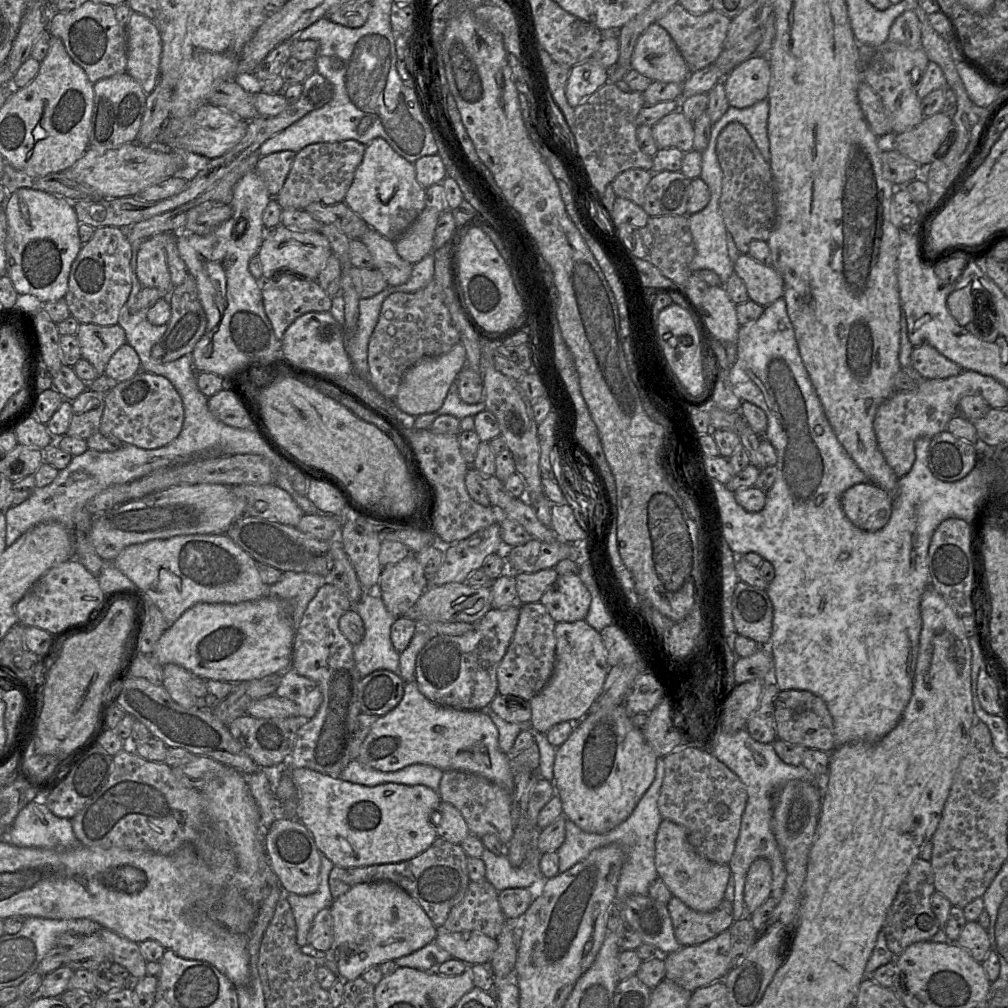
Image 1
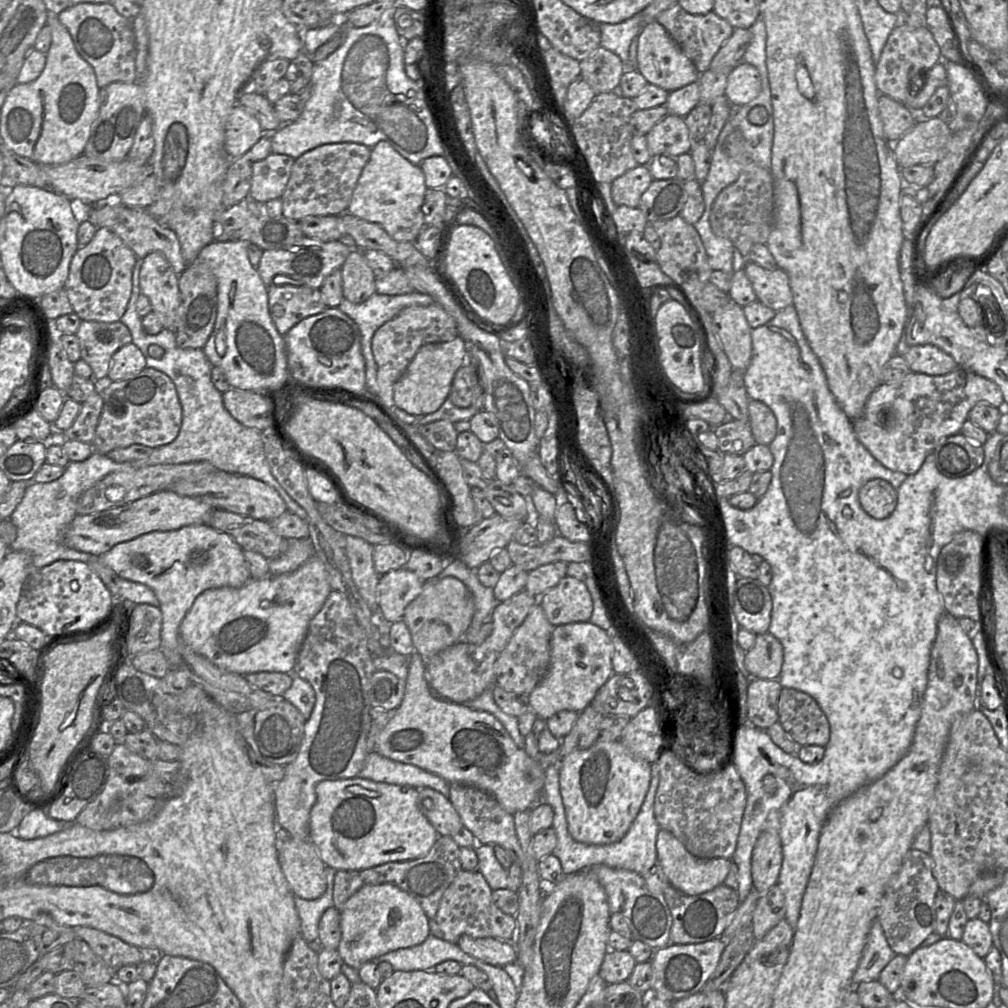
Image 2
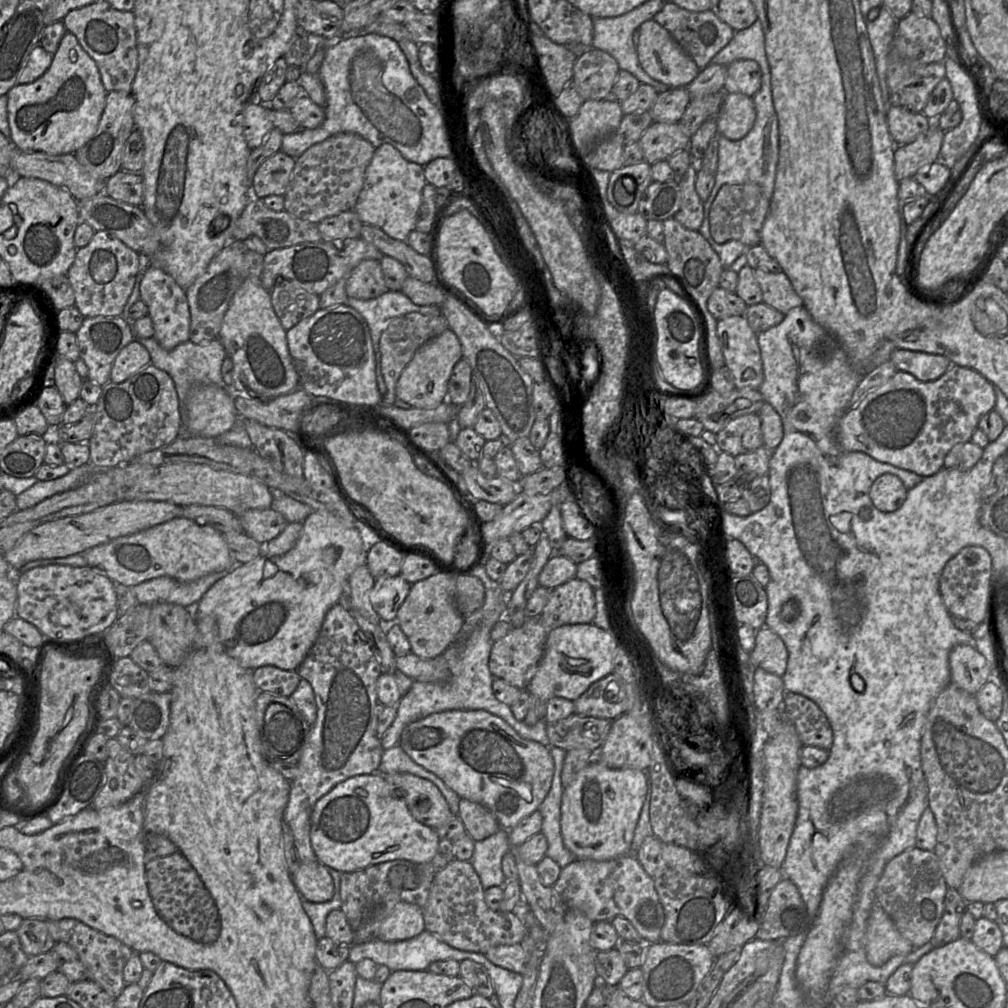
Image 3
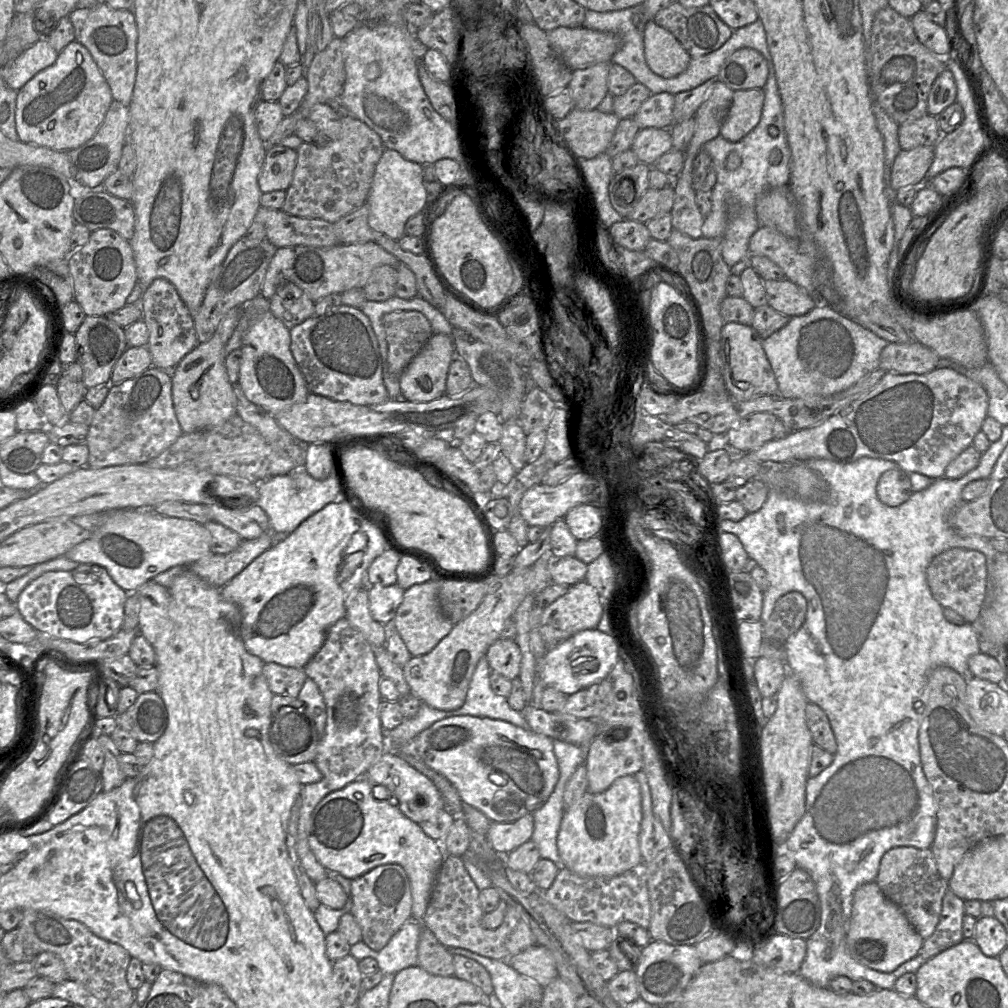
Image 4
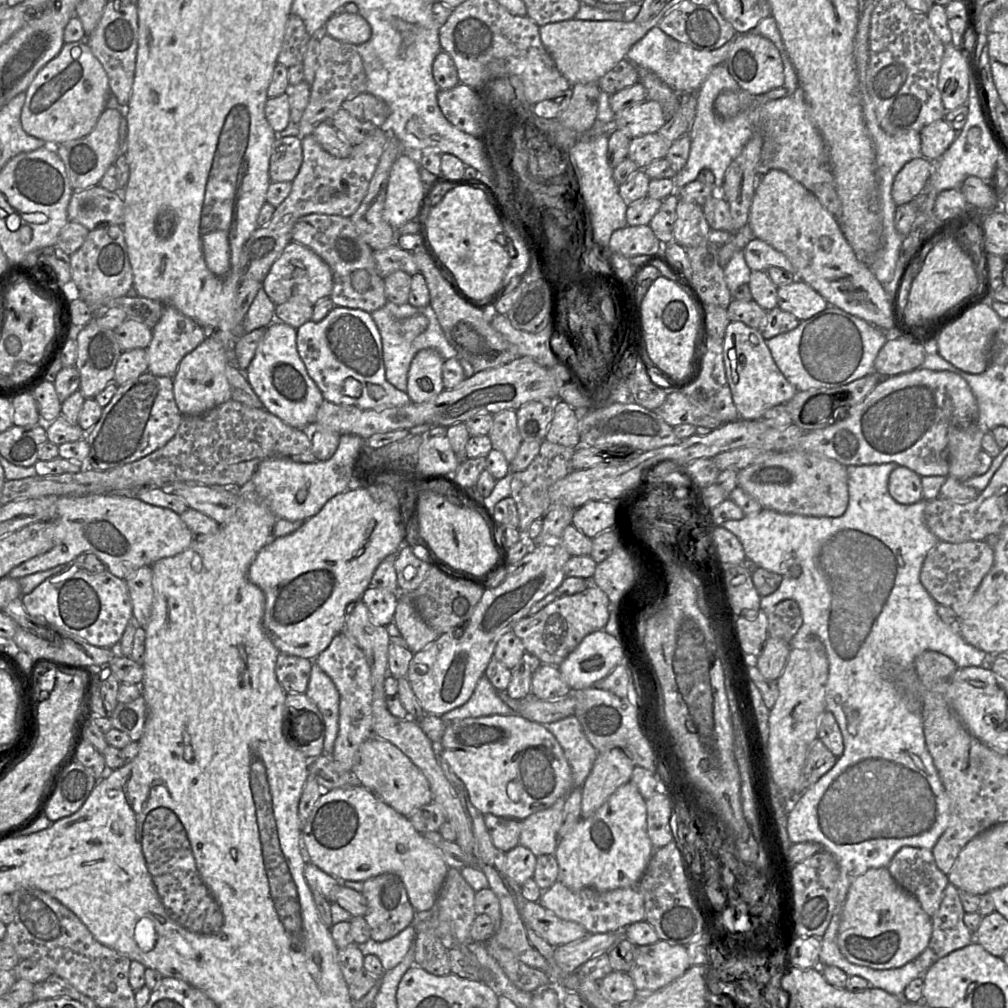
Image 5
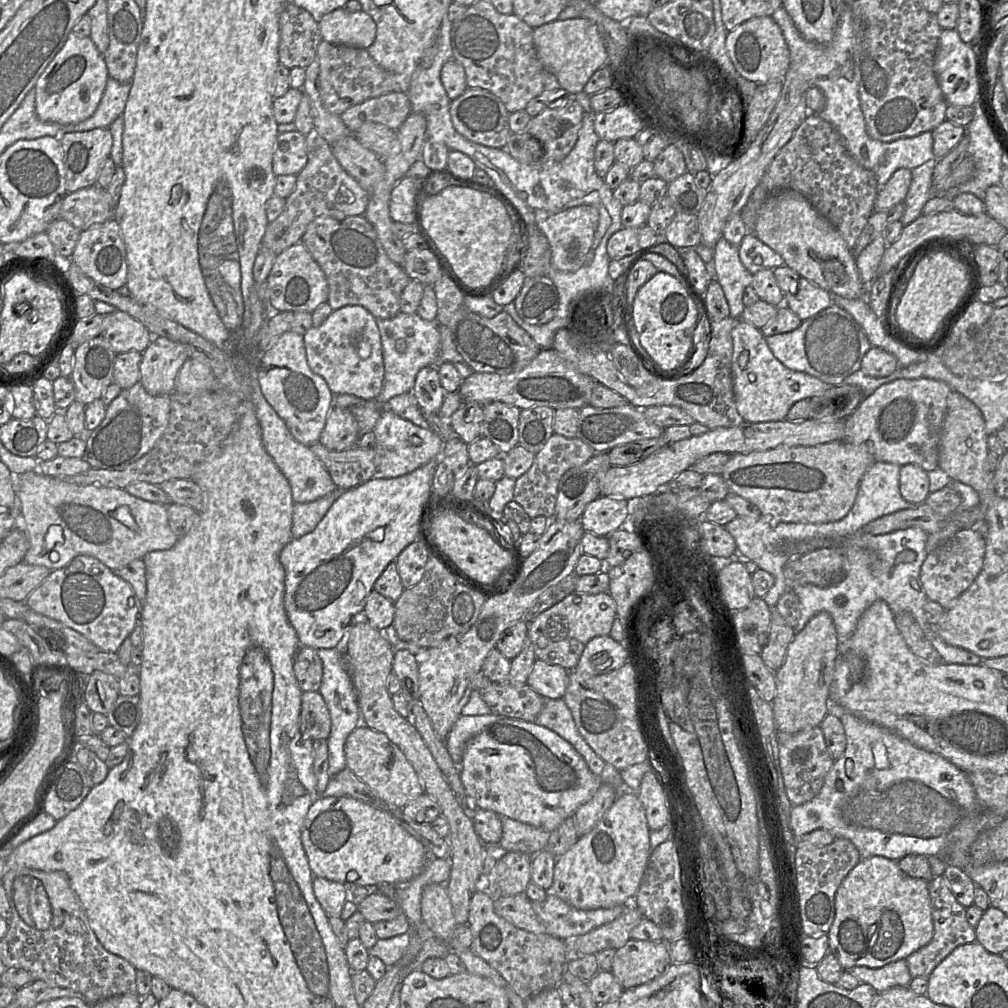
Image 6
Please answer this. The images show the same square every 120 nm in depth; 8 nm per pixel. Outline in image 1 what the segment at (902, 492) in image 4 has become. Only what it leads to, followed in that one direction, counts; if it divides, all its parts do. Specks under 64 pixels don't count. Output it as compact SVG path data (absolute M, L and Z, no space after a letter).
M872 482L858 483L841 496L846 517L859 529L875 532L882 529L892 513L893 496Z

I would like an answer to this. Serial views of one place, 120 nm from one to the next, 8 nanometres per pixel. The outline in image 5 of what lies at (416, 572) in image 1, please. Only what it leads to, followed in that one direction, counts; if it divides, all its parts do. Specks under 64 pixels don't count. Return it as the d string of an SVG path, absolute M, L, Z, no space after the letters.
M367 588L361 600L366 605L373 623L386 627L393 622L398 602L398 593L380 588Z

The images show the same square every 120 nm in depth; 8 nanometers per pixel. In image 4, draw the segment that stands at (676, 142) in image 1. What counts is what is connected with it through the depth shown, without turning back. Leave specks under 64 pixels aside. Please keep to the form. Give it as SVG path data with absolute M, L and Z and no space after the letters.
M667 128L640 129L631 146L639 163L647 165L653 165L659 157L672 149L671 131Z

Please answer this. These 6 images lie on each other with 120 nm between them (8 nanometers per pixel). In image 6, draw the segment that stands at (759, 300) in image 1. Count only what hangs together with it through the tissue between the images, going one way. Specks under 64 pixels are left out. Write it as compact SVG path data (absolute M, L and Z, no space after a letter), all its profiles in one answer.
M800 277L794 292L785 294L786 305L802 321L831 306L833 296L809 280Z

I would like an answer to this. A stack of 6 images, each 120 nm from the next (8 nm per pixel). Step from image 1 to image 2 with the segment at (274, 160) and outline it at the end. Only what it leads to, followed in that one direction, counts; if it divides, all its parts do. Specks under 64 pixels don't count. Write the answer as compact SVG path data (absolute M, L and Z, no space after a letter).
M269 154L253 166L250 197L266 203L280 199L291 175L296 159L285 154Z

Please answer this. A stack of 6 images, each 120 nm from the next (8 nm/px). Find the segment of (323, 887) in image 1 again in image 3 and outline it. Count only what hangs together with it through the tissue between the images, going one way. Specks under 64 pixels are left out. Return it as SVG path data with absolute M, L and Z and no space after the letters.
M328 868L328 871L334 883L334 895L331 900L323 903L314 903L302 899L302 907L312 923L315 936L318 940L326 935L326 918L328 914L332 910L339 909L341 906L340 881L342 873L345 872L340 872L333 868Z

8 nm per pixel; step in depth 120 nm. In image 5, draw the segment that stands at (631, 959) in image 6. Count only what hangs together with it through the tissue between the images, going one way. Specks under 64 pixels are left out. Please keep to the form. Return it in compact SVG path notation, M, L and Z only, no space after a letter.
M659 940L650 945L636 946L628 975L638 992L654 992L681 977L690 966L686 946Z

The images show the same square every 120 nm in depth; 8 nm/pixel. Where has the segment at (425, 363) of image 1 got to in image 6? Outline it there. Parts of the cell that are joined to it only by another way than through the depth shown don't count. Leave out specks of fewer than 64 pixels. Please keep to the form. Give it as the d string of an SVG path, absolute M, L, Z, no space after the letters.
M429 365L419 370L412 389L422 413L437 413L446 396L442 387L438 368Z

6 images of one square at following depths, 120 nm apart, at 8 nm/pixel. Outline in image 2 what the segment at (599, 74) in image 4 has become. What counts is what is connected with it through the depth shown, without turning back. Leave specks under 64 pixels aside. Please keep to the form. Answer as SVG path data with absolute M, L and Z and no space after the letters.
M600 46L580 62L580 69L580 75L597 95L612 92L619 85L626 66L615 53Z

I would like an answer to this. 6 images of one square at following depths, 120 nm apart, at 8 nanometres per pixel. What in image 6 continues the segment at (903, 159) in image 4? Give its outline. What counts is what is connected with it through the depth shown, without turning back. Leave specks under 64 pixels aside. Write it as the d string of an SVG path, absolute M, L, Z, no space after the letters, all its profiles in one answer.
M900 168L879 188L874 202L874 212L881 212L903 202L912 179L911 169Z

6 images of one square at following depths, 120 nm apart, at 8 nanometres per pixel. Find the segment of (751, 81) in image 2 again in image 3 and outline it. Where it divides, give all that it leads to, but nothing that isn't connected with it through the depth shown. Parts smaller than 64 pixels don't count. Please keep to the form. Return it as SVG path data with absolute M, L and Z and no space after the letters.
M736 60L727 66L723 89L725 93L742 93L753 97L760 86L761 69L754 60Z

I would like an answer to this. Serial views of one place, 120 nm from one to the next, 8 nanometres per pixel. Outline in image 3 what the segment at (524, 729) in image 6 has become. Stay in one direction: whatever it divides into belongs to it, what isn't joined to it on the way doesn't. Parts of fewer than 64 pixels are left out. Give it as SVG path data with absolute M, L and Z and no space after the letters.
M449 710L435 713L409 724L399 746L418 765L439 777L460 798L481 804L505 830L538 810L547 796L554 774L550 747L519 736L503 719L484 710Z

